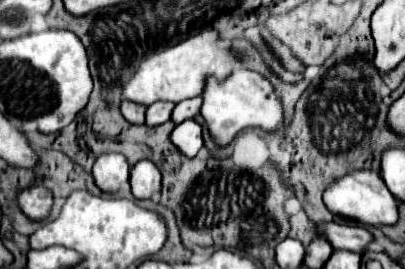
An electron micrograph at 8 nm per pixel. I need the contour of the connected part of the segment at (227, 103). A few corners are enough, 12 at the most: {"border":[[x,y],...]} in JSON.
{"border":[[240,67],[206,79],[200,113],[228,145],[242,129],[270,133],[282,105],[270,81]]}

